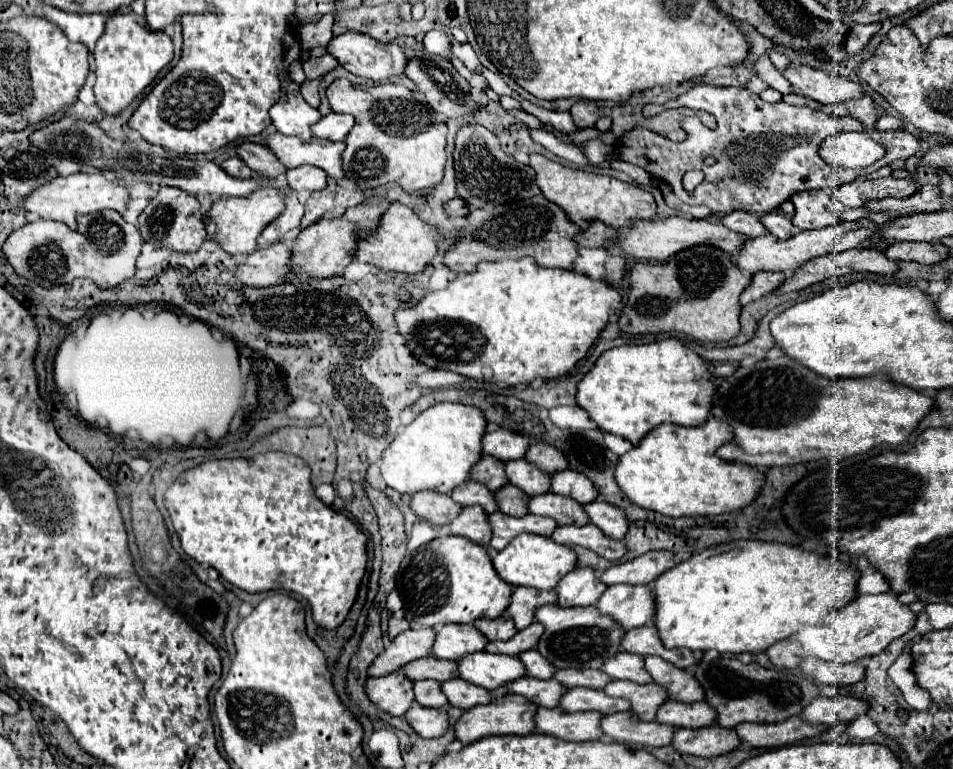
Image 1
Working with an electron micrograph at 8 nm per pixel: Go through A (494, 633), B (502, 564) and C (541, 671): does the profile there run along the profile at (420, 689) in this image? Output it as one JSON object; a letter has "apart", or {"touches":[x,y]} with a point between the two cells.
{"A":"apart","B":"apart","C":"apart"}

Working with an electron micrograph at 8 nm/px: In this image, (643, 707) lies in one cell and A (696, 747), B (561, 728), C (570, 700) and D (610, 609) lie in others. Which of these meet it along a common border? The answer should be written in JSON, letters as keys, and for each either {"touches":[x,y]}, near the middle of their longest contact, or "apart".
{"A":"apart","B":"apart","C":{"touches":[618,697]},"D":"apart"}

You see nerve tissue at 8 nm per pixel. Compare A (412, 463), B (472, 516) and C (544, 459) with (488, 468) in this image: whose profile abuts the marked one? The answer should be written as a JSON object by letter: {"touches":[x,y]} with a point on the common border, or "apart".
{"A":{"touches":[473,465]},"B":"apart","C":"apart"}

